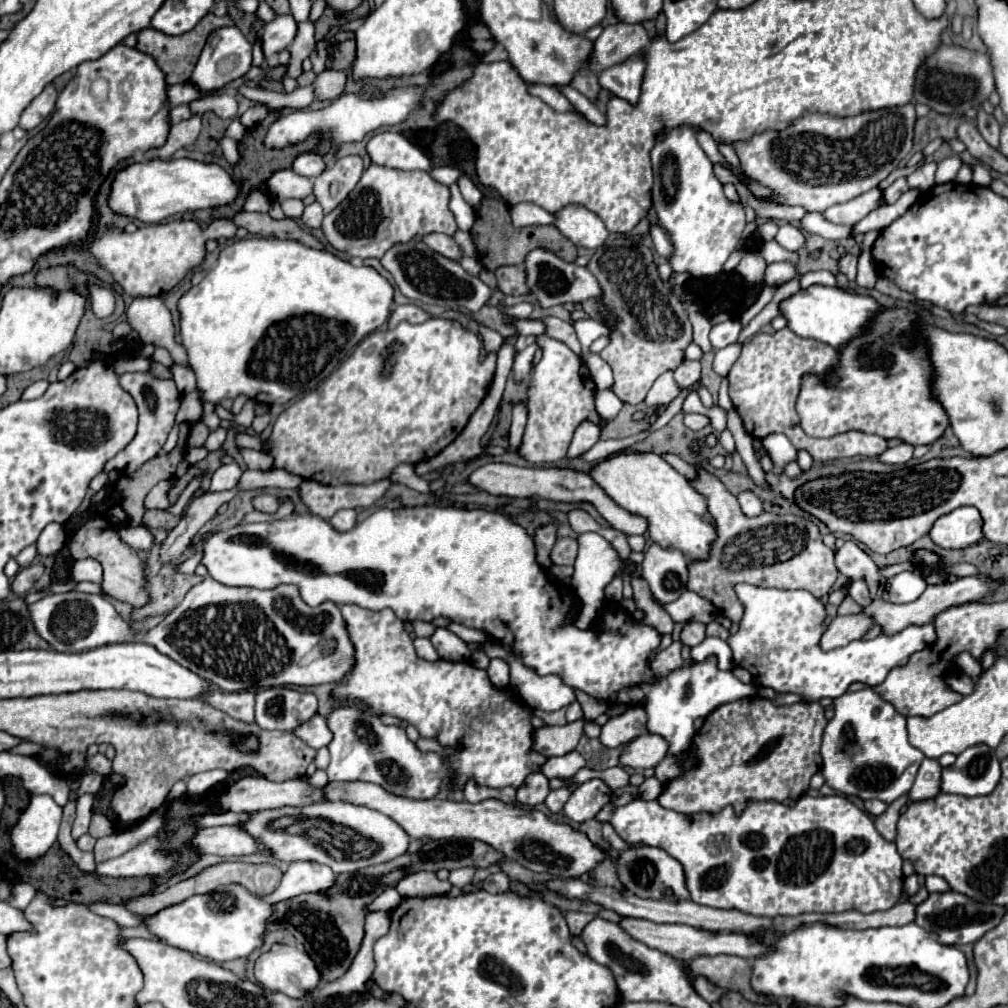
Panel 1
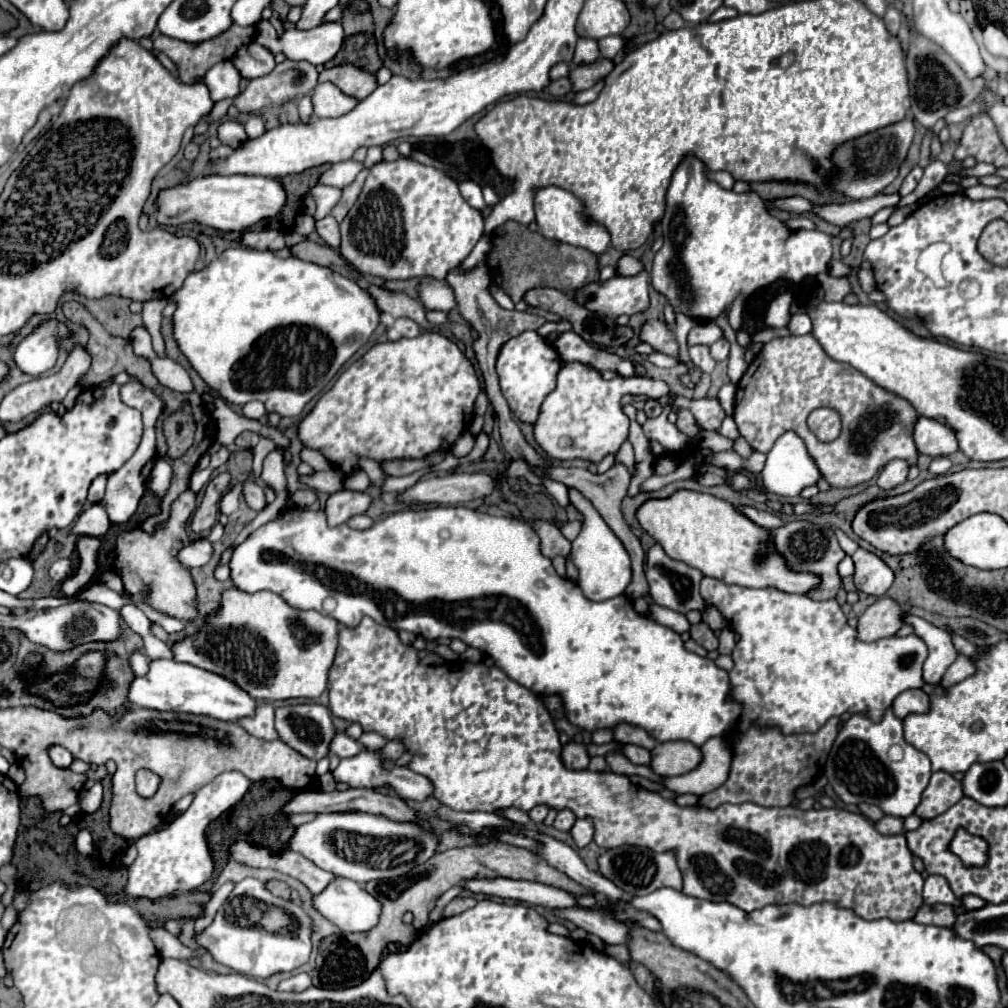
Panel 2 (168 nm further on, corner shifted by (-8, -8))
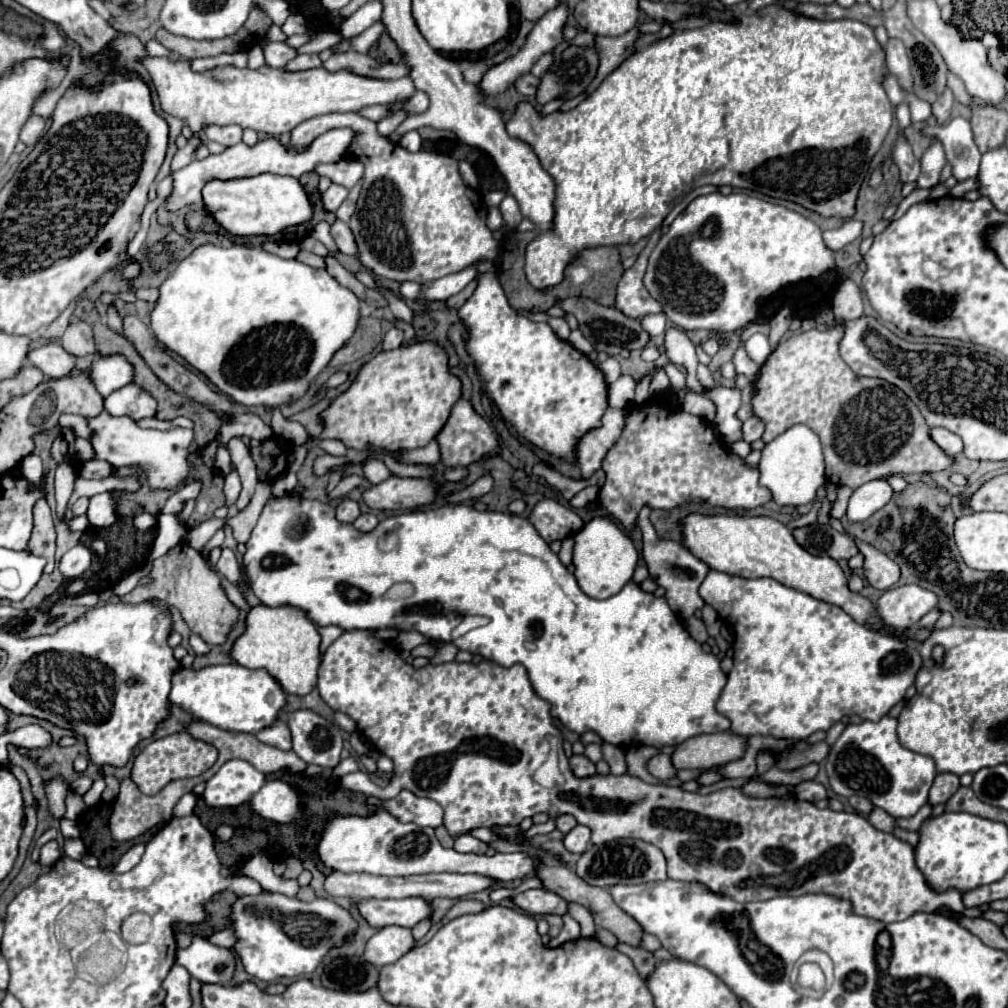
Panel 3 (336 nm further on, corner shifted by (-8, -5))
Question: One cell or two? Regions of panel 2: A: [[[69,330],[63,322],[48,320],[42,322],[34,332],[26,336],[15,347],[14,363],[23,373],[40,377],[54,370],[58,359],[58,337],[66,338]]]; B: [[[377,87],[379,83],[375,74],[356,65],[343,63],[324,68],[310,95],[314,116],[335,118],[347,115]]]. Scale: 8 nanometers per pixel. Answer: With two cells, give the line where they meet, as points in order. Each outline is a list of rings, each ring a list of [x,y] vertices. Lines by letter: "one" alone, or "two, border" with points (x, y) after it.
A: one
B: two, border (318, 84), (330, 81), (347, 95), (360, 99)

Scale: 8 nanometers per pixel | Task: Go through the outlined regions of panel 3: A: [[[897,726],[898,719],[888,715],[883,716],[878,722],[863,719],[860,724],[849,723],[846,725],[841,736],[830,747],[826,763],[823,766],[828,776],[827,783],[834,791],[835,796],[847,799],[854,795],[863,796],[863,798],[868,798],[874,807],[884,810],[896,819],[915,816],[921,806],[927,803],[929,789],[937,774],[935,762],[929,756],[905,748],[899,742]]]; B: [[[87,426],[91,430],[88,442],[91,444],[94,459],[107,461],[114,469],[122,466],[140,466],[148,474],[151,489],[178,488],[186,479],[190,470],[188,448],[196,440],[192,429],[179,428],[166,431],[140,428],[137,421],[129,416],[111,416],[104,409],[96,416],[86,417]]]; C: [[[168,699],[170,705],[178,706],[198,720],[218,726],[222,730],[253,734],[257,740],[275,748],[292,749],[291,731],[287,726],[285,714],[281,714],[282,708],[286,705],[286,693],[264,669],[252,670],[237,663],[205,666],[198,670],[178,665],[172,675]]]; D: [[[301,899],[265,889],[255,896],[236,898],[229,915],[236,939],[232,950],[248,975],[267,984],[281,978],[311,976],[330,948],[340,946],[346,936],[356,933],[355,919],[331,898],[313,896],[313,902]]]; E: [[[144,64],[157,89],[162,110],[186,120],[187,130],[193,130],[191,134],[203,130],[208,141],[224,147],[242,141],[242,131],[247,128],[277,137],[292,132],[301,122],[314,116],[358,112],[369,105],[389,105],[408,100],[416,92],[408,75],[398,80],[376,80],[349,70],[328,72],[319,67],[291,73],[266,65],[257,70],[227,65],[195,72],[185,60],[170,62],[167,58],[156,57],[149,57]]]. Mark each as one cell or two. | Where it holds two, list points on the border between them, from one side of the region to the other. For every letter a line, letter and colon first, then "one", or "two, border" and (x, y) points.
A: one
B: one
C: two, border (280, 713), (269, 725), (263, 727), (254, 735)
D: one
E: two, border (243, 129), (237, 123), (210, 123), (203, 130)

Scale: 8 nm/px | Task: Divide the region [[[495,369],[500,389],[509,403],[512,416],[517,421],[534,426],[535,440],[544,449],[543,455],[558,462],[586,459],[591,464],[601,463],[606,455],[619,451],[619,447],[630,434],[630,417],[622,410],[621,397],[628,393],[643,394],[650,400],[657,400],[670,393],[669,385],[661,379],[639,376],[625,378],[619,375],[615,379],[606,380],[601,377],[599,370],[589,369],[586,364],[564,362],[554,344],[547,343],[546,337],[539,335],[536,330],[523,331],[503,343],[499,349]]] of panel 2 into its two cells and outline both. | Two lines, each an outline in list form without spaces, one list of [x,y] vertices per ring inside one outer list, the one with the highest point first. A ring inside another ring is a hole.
[[[536,330],[523,331],[501,345],[495,369],[503,397],[509,403],[515,420],[535,426],[543,401],[556,389],[556,377],[563,362],[554,344],[547,343],[546,337]]]
[[[563,362],[556,377],[556,389],[543,401],[534,426],[535,440],[544,449],[543,455],[551,461],[586,459],[591,464],[598,464],[606,455],[619,451],[630,434],[630,417],[621,407],[621,397],[628,393],[643,394],[650,400],[657,400],[670,390],[661,379],[619,375],[606,380],[599,370],[589,369],[586,364]]]

